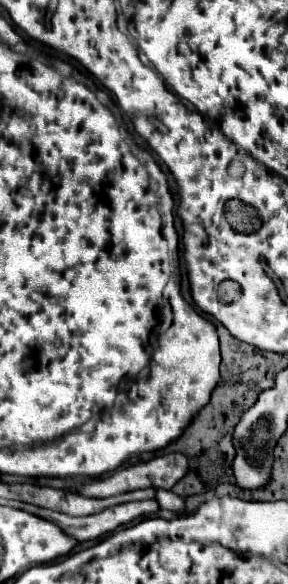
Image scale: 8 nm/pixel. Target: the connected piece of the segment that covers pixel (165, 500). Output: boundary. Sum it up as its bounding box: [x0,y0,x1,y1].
[156,490,184,512]

